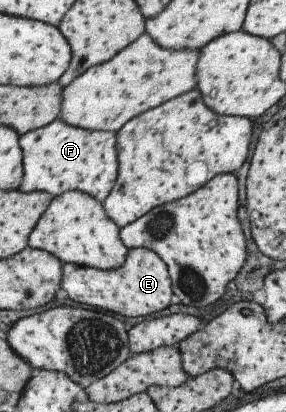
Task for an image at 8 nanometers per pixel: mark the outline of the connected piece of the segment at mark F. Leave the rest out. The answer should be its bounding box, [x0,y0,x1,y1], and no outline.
[18,119,118,204]

